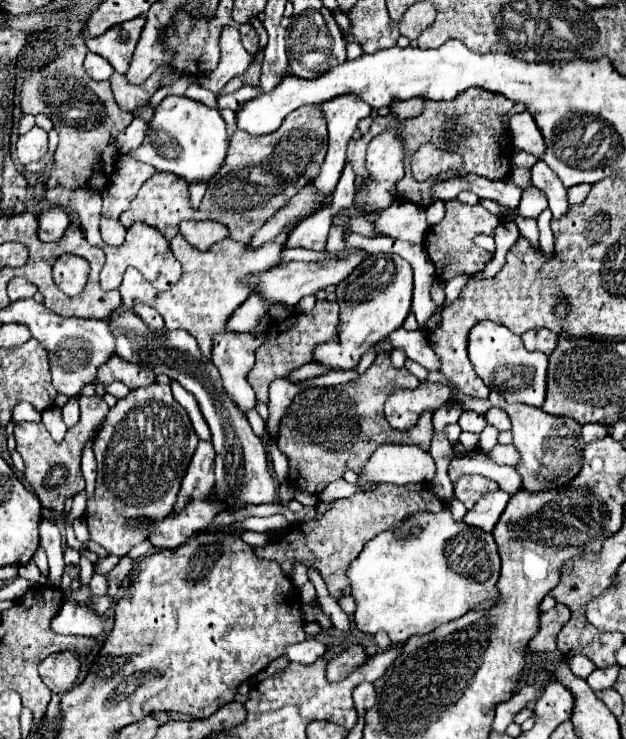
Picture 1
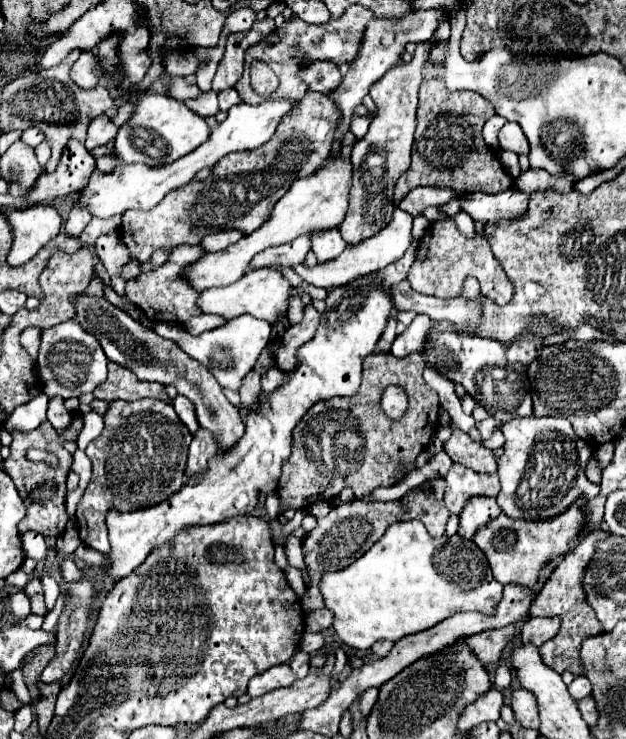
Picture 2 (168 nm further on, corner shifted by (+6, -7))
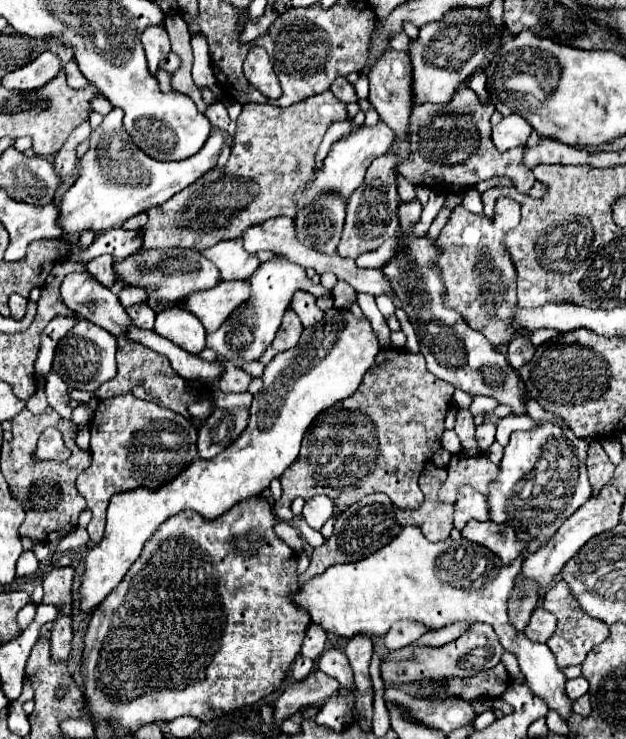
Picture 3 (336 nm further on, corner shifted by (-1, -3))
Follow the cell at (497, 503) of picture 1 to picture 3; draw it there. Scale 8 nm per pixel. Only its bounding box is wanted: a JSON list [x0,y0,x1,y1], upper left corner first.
[453,486,487,530]

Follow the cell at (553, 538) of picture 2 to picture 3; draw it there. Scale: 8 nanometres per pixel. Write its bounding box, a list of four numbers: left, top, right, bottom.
[461,520,531,564]

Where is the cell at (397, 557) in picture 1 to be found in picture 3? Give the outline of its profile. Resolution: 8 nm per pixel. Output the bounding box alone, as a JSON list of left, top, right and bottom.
[291,526,573,720]

